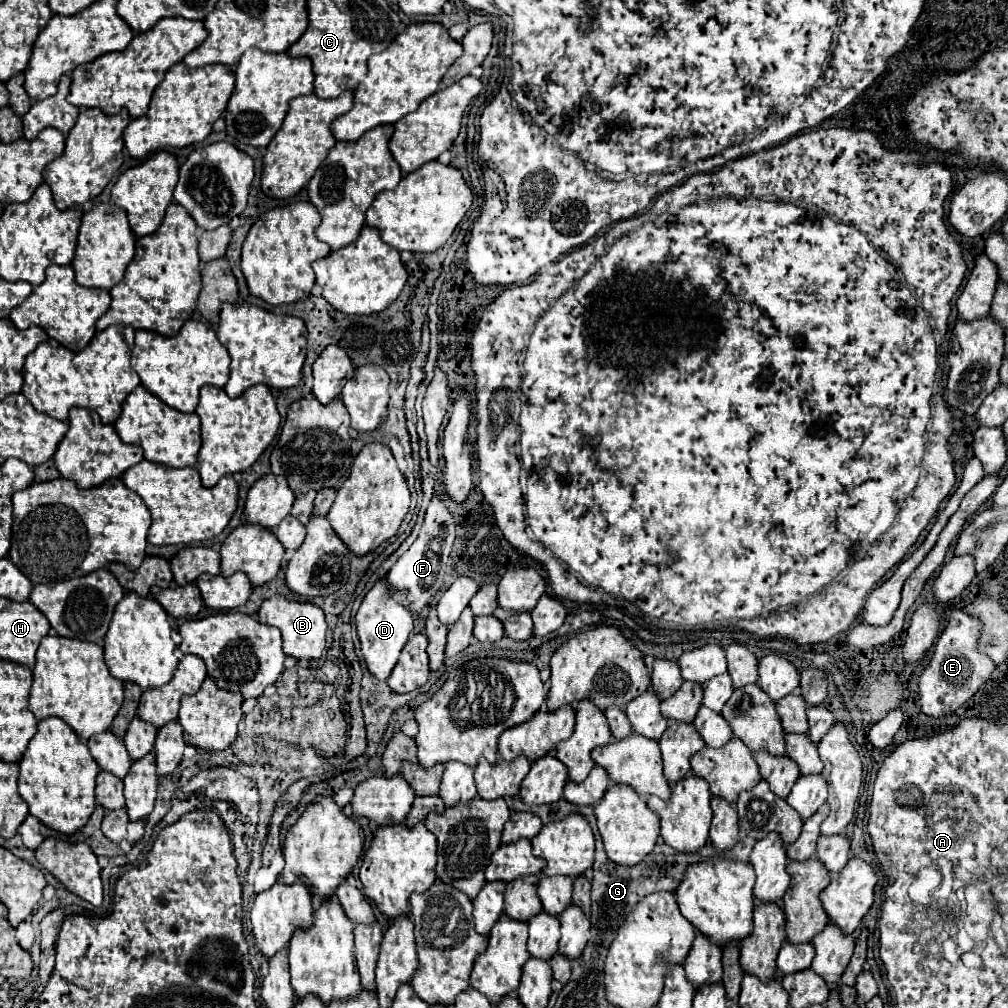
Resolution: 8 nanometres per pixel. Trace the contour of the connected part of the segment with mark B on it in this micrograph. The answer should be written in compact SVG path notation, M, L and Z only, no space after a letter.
M270 597L262 603L258 611L258 621L278 627L282 631L284 647L282 651L298 661L316 661L322 657L324 651L324 633L326 633L326 621L320 607L312 603L300 603L300 601L288 601L284 597Z

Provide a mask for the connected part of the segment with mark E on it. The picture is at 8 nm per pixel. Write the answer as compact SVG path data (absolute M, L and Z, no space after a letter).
M952 611L946 629L940 633L930 665L924 669L918 681L920 711L928 717L944 717L960 709L978 689L990 679L994 663L976 649L980 637L980 621L966 615L964 611Z

